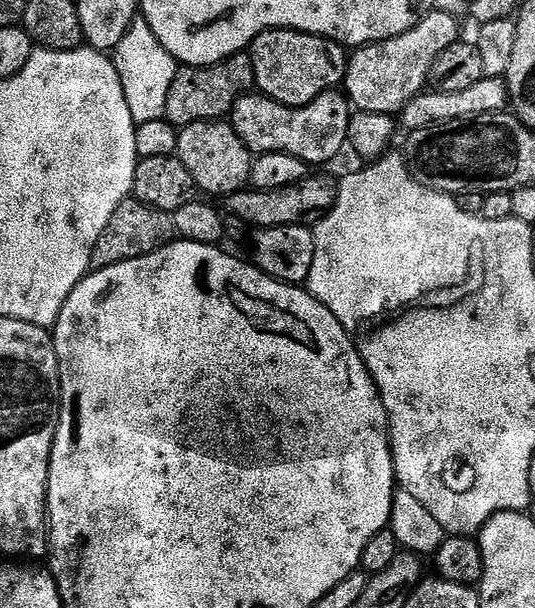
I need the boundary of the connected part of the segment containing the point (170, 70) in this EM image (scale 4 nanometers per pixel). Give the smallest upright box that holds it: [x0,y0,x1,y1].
[113,17,180,124]

